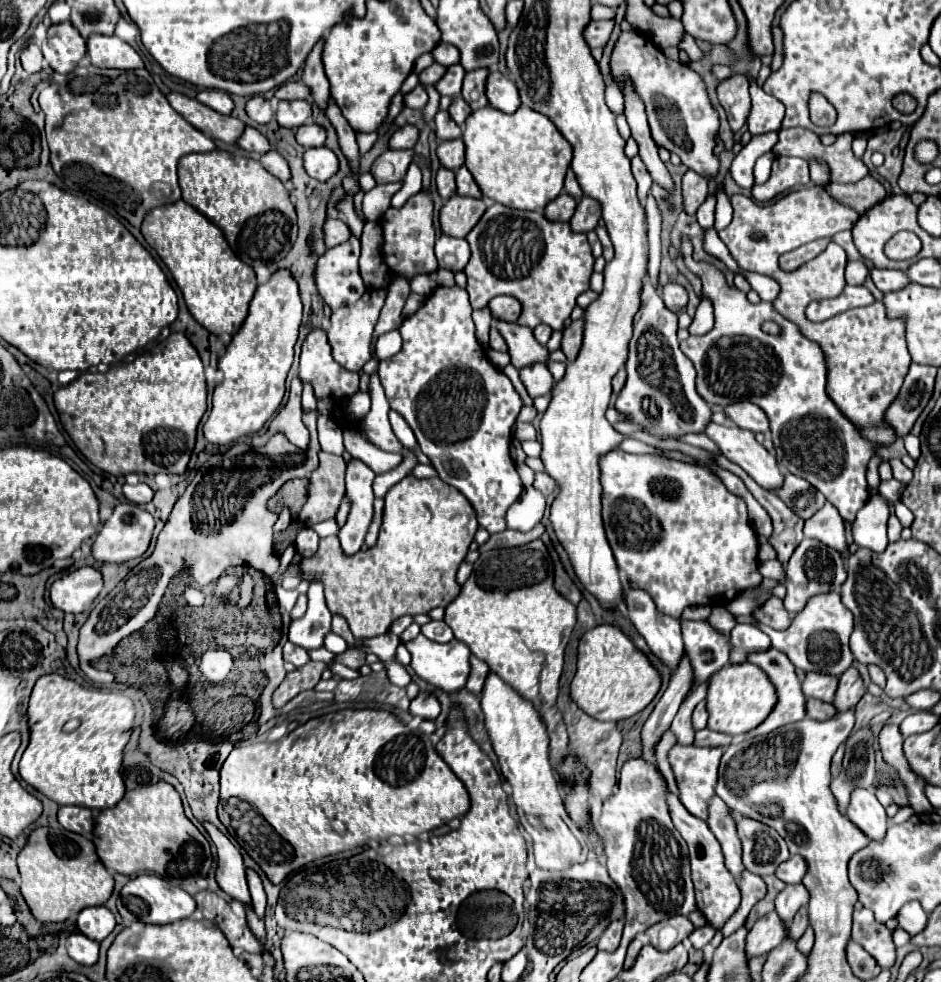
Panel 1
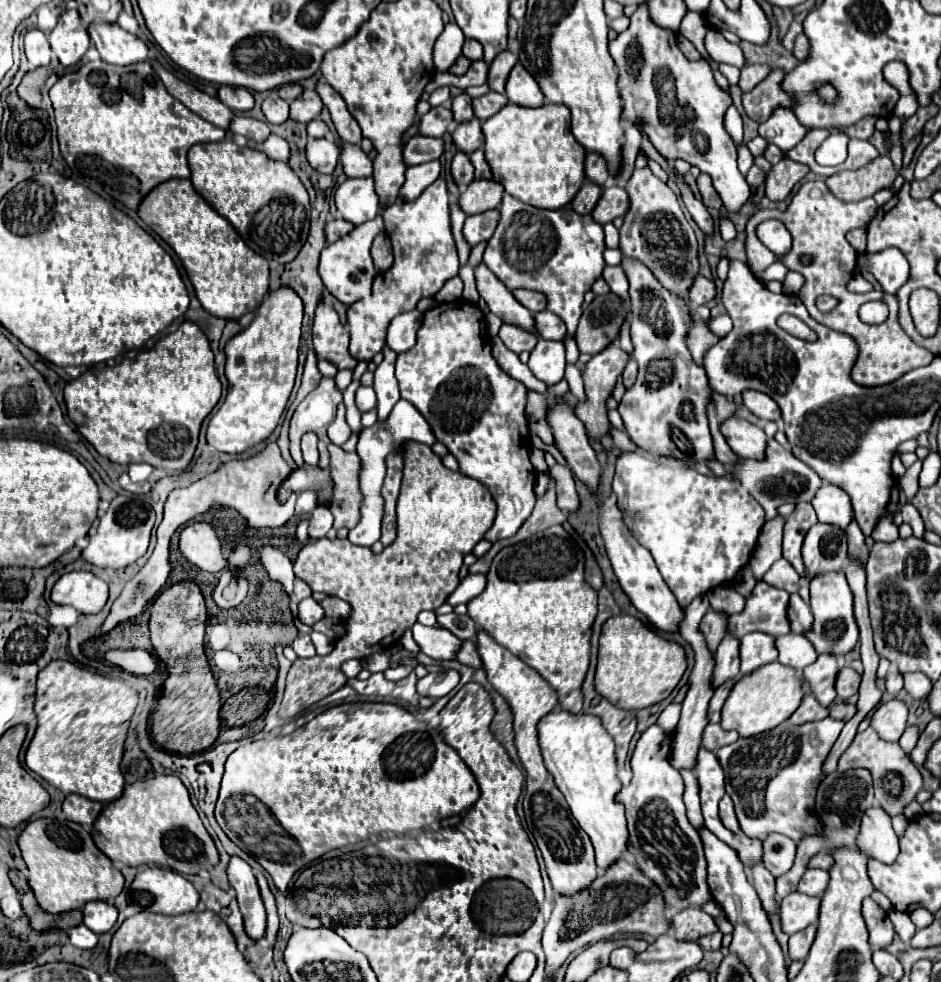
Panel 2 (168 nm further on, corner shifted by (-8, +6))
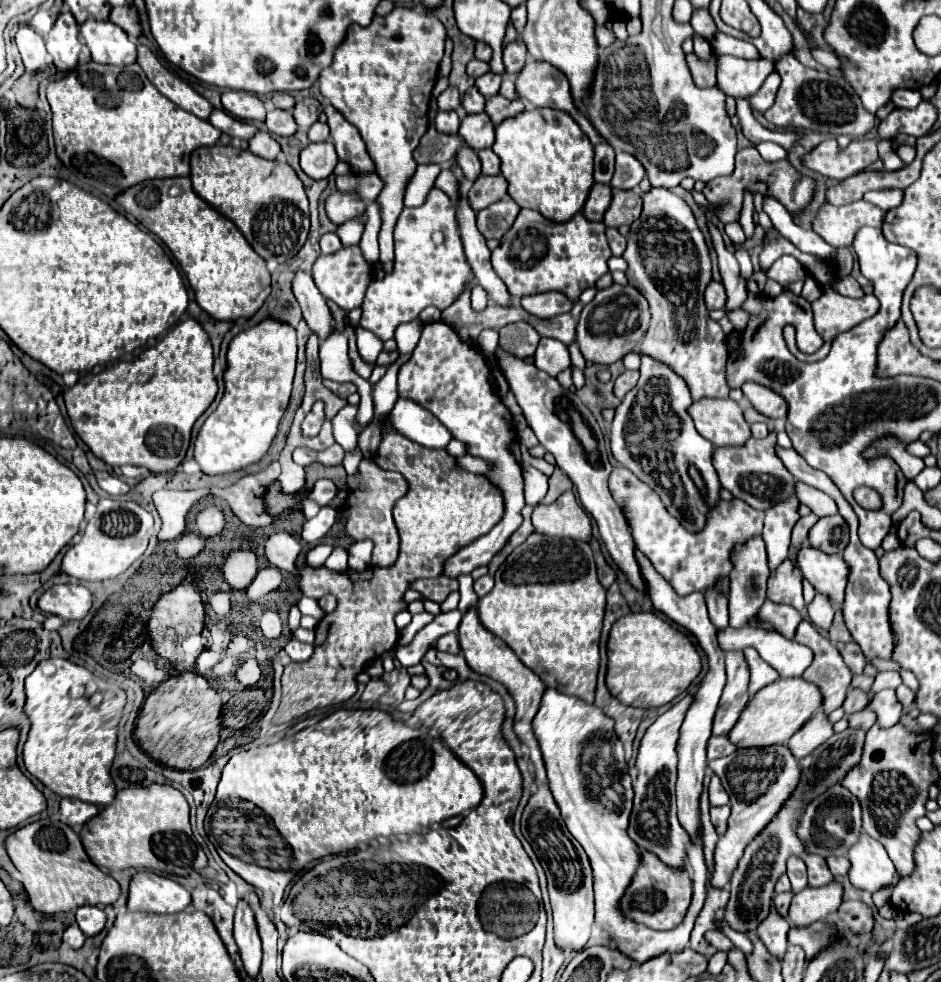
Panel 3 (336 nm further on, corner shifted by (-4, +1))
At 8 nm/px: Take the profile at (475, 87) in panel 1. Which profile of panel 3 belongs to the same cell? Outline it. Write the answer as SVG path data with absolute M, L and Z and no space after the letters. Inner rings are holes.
M515 40L515 42L509 42L503 48L503 62L507 66L507 74L519 74L521 68L525 66L525 60L527 60L527 46L525 46L525 42Z

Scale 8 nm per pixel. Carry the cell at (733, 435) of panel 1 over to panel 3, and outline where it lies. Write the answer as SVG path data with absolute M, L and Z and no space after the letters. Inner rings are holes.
M701 398L689 406L689 416L693 418L697 432L715 446L745 444L751 436L741 406L731 398Z

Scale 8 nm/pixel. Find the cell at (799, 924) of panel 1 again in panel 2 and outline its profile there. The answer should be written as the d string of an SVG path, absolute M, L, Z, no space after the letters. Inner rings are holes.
M809 925L807 929L795 933L789 937L789 955L791 959L805 959L809 949L811 949L811 943L815 939L815 931L817 927L815 925Z

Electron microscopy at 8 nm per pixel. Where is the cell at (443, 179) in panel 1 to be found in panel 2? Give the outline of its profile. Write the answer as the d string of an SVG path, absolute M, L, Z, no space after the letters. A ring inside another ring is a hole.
M457 153L451 163L451 177L459 189L465 189L473 181L473 165L465 153Z

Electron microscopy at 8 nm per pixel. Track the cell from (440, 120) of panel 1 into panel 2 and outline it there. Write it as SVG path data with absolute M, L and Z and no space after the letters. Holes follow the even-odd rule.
M465 93L457 95L457 97L453 99L451 111L453 111L453 121L455 121L455 123L467 123L467 121L471 121L471 119L473 119L471 97L465 95Z

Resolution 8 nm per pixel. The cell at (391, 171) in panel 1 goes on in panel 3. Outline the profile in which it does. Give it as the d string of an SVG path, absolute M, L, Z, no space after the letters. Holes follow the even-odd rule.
M437 109L429 112L429 132L421 138L421 144L415 152L417 164L447 164L455 158L459 146L465 144L465 140L459 134L443 134L436 130L432 124L437 115Z

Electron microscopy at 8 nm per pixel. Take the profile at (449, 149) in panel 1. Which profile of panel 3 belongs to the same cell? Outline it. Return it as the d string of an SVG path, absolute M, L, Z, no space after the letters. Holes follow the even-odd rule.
M479 112L479 114L467 114L461 120L461 128L459 128L459 136L465 138L467 146L473 150L483 150L483 148L491 148L495 142L495 124L491 122L487 112Z

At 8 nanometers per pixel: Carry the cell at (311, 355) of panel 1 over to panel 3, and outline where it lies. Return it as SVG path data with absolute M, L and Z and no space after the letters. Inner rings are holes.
M295 272L291 284L293 284L293 294L303 310L303 316L305 316L309 328L321 340L325 340L333 332L333 328L331 328L333 318L331 318L331 310L327 308L325 298L317 290L311 274L309 272Z

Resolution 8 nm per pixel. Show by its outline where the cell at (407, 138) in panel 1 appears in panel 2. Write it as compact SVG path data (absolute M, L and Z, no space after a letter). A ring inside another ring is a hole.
M431 107L429 113L425 113L419 119L419 135L425 137L441 137L447 131L447 125L453 121L453 113L445 107Z

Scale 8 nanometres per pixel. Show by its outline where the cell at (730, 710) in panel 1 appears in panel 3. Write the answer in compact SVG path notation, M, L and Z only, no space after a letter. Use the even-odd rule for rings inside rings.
M779 678L777 682L765 686L765 690L757 692L741 712L733 732L729 732L729 740L739 748L761 748L787 742L823 704L823 696L819 688L803 678Z

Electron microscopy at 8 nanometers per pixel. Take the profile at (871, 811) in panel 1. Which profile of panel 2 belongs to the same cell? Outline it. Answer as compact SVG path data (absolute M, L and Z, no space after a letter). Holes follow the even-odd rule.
M873 805L865 811L857 847L883 863L893 863L893 859L899 855L899 841L891 825L891 815L883 807Z

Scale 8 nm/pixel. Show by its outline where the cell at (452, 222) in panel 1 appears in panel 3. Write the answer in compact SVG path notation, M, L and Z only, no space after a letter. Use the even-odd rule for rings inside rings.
M481 174L469 190L469 202L473 204L473 210L483 210L493 202L501 200L503 196L507 196L507 180L501 174L497 176Z

